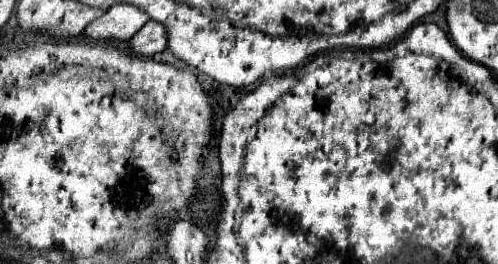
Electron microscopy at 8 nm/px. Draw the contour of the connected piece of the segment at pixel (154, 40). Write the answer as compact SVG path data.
M149 20L141 30L133 34L133 38L129 40L129 50L139 56L151 56L163 52L165 44L167 44L165 28L159 22Z

